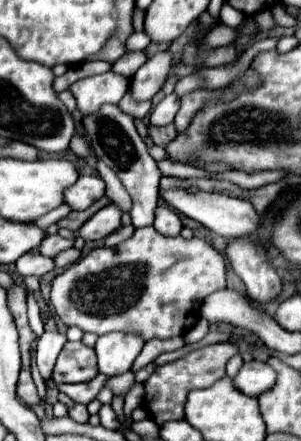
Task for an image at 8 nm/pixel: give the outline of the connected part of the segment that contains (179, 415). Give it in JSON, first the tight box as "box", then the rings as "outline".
{"box":[142,343,238,425],"outline":[[[212,343],[212,345],[204,345],[200,349],[194,349],[194,351],[186,353],[184,357],[180,357],[180,359],[176,359],[172,363],[158,365],[154,369],[154,373],[150,375],[150,379],[144,383],[142,407],[148,413],[148,417],[156,425],[164,425],[168,421],[180,421],[180,419],[184,419],[186,395],[192,389],[210,387],[218,379],[222,379],[226,375],[226,363],[236,353],[238,353],[238,345],[236,343]]]}

